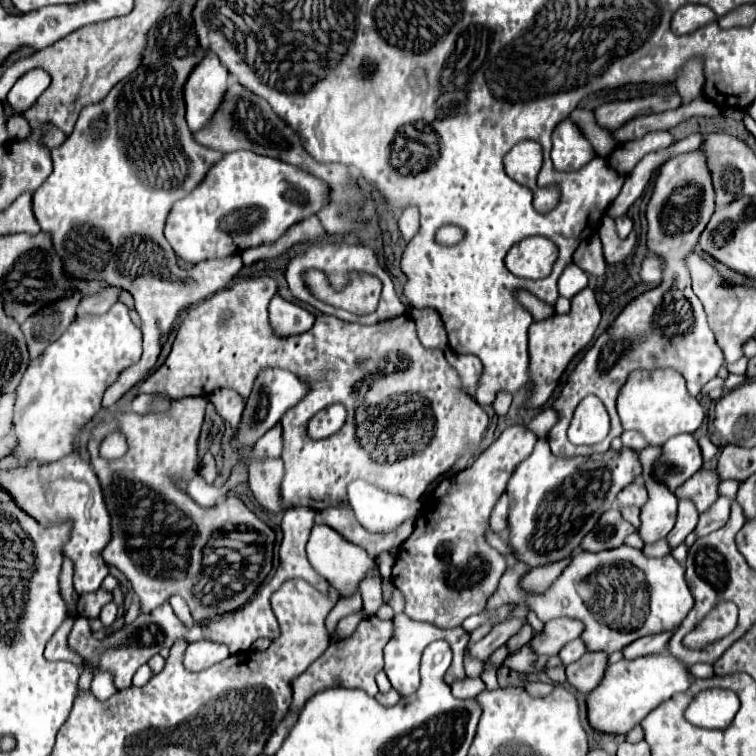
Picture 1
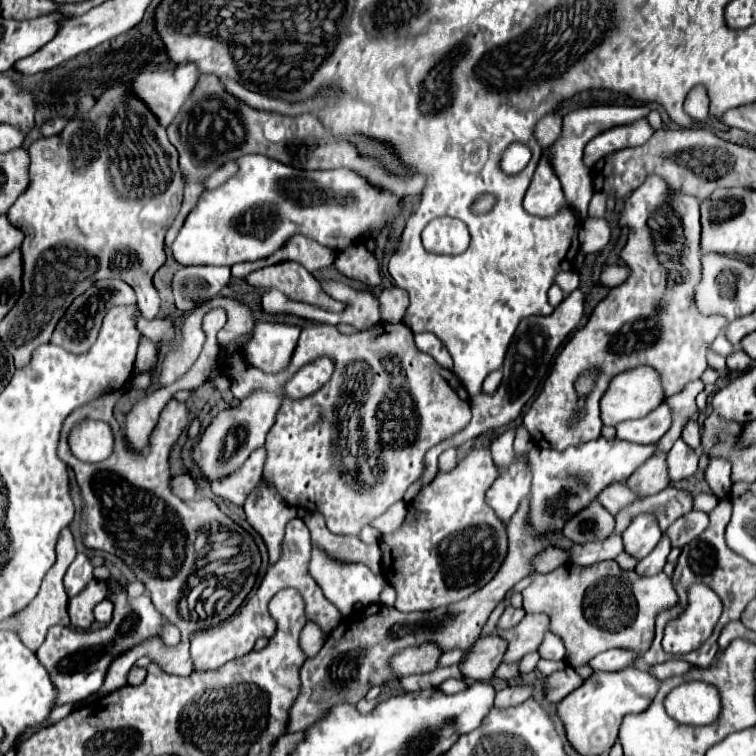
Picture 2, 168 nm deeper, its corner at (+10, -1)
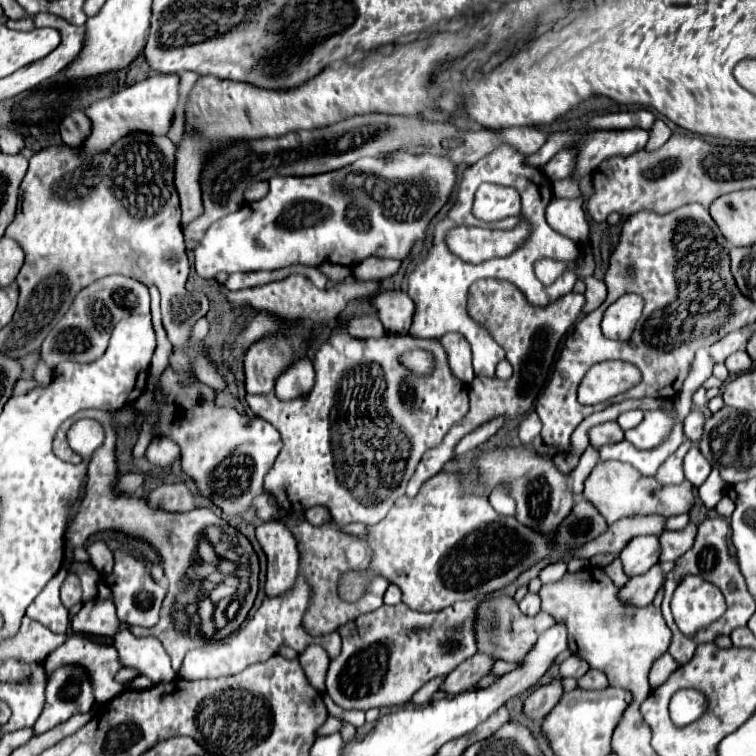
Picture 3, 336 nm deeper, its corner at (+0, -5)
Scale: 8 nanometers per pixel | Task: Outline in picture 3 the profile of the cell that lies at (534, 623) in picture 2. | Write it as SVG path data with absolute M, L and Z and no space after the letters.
M482 596L482 606L478 606L478 652L492 656L494 660L506 660L506 662L520 662L530 648L536 644L538 636L554 626L554 618L546 612L538 612L534 618L526 618L520 610L514 598L490 598Z

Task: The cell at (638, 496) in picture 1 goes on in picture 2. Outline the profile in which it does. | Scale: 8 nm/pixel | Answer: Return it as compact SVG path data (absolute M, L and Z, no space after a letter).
M654 454L644 466L640 466L628 480L626 486L638 496L648 498L656 494L658 490L664 490L668 486L668 474L666 474L666 454Z

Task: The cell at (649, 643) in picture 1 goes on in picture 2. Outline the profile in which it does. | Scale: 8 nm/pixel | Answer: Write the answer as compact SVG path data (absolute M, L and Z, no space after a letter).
M606 650L598 656L594 656L588 664L594 670L604 670L604 672L616 672L622 670L624 666L630 666L634 660L638 660L638 656L634 654L634 650Z

